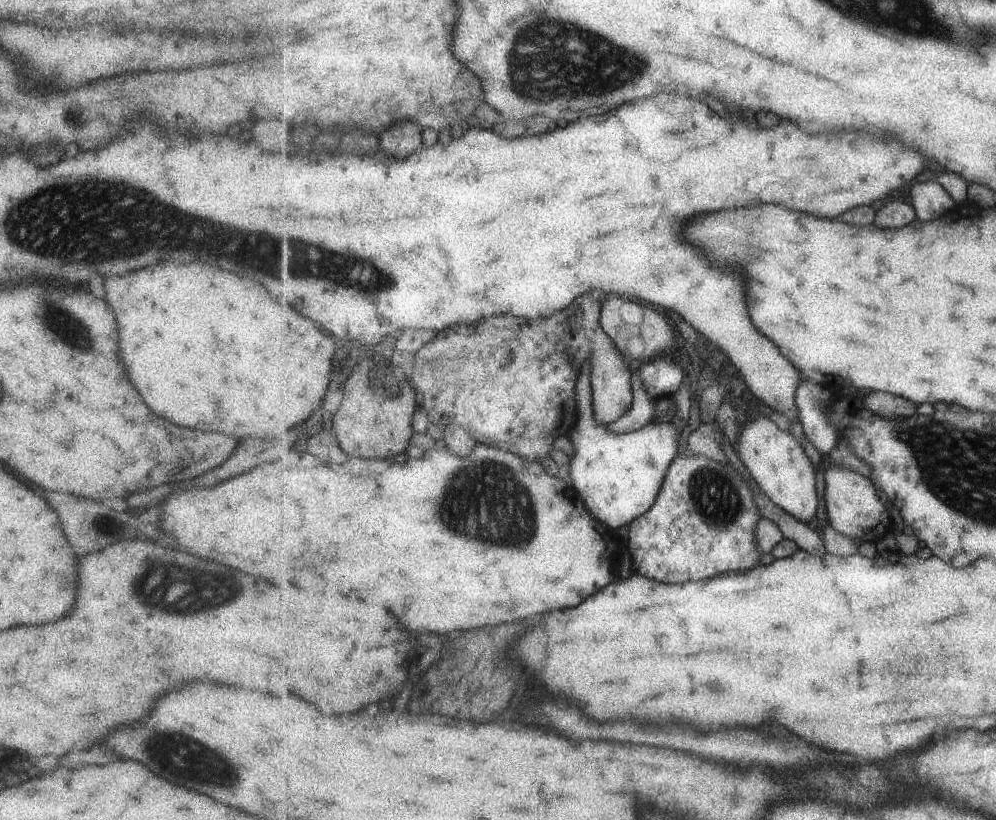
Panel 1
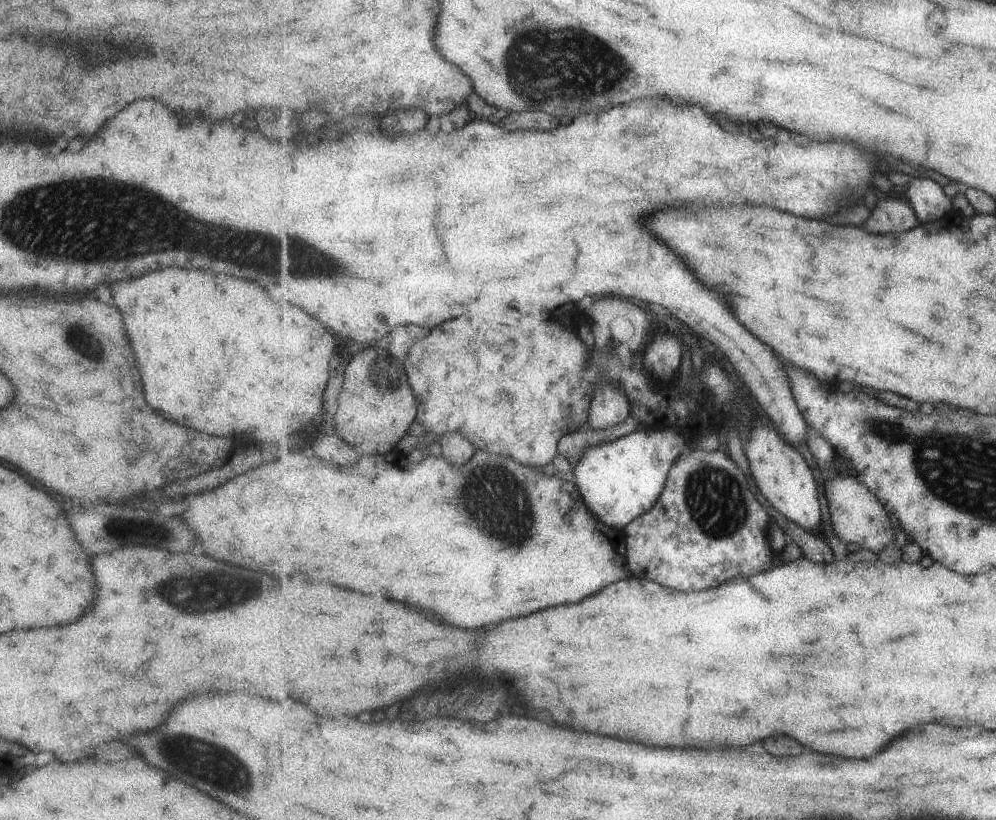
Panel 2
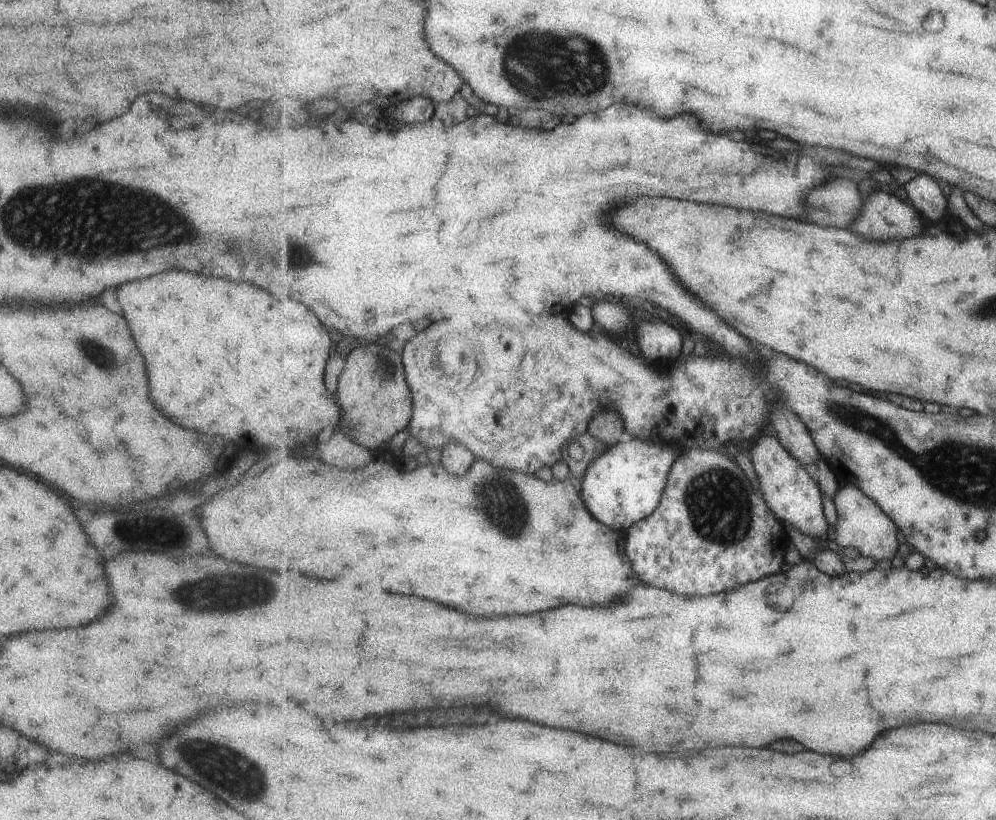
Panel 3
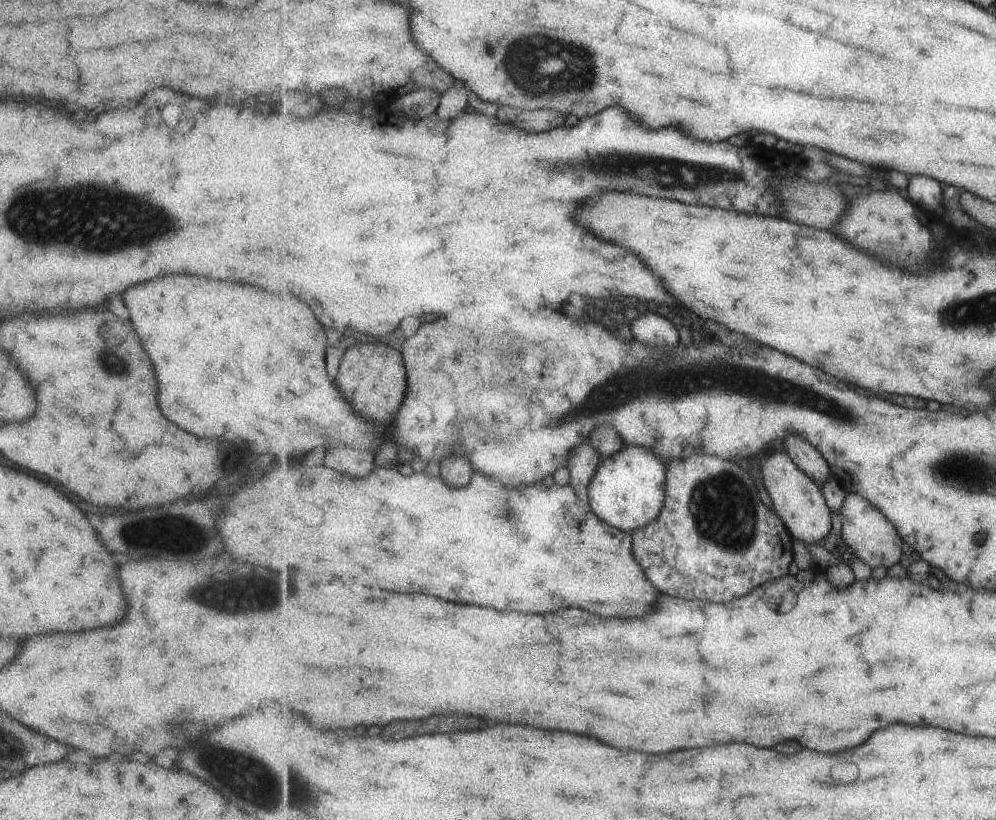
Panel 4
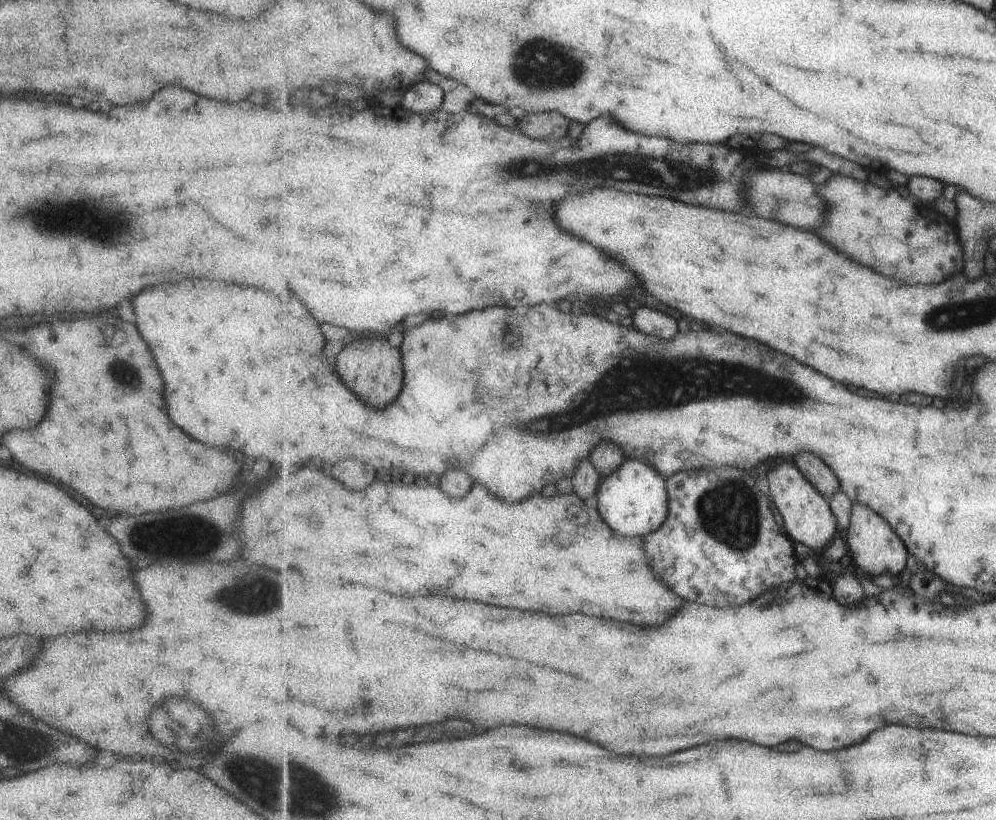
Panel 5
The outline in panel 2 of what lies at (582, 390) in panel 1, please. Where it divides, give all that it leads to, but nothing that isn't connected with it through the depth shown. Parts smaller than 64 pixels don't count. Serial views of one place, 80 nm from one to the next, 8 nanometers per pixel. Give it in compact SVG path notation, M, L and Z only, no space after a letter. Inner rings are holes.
M675 427L664 429L643 428L630 435L618 439L611 438L608 443L588 448L583 454L584 457L573 468L573 474L589 510L604 524L613 528L625 529L635 519L645 516L651 509L655 508L657 501L665 490L675 461L687 449L689 449L687 438Z

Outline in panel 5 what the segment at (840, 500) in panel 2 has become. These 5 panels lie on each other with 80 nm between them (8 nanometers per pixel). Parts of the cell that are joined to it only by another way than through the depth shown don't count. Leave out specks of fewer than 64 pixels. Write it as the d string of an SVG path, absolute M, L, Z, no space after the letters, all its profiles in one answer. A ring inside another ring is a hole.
M854 504L851 524L843 534L847 550L853 562L870 577L888 572L897 579L897 576L907 568L908 548L903 544L895 529L879 516L871 507Z

